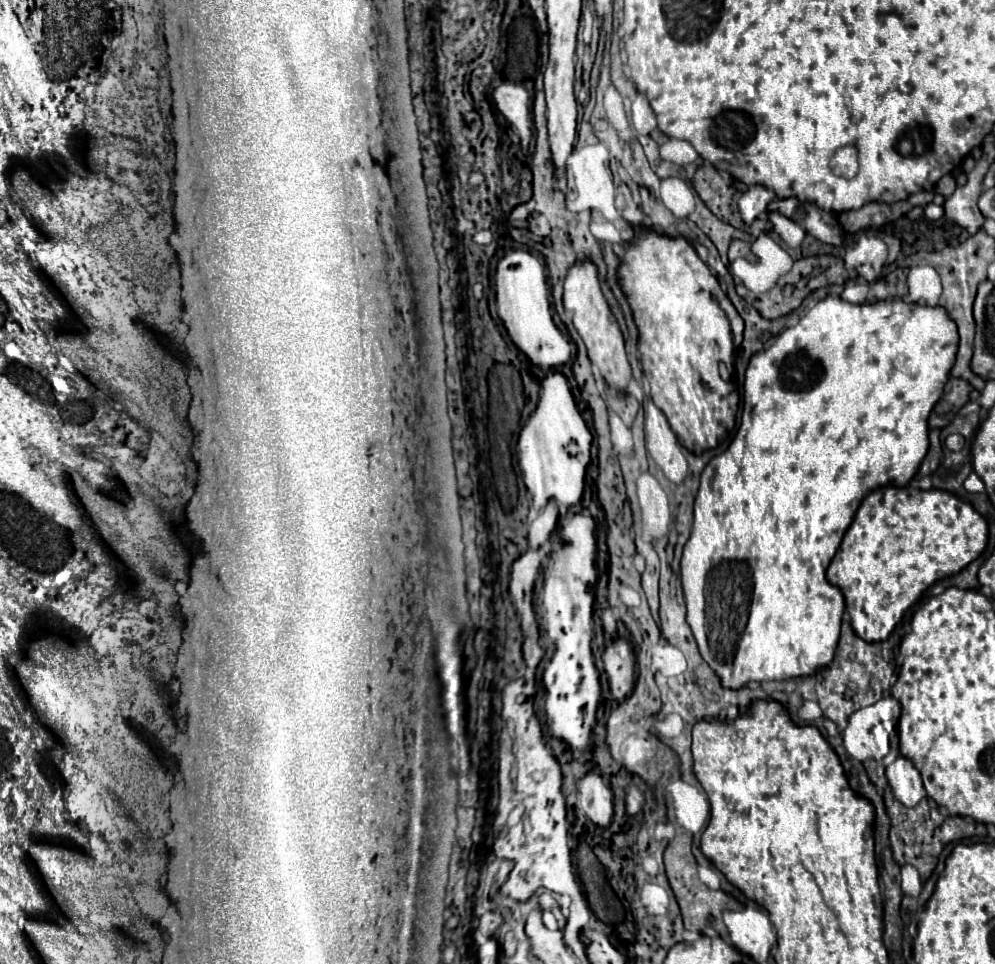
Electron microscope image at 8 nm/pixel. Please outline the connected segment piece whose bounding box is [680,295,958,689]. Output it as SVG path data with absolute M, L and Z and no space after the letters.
M828 295L816 303L794 327L784 329L774 345L752 355L744 381L744 407L738 433L730 447L706 465L694 502L692 535L684 545L680 561L680 579L686 597L686 620L704 661L722 679L724 687L738 689L748 681L782 681L812 675L820 667L832 663L836 651L840 621L844 613L842 591L828 583L826 567L830 565L846 529L850 527L860 501L874 489L886 483L906 485L918 471L929 449L928 418L934 403L940 399L956 359L958 335L956 323L948 319L944 307L922 307L902 299L886 299L876 303L852 305L842 297Z

